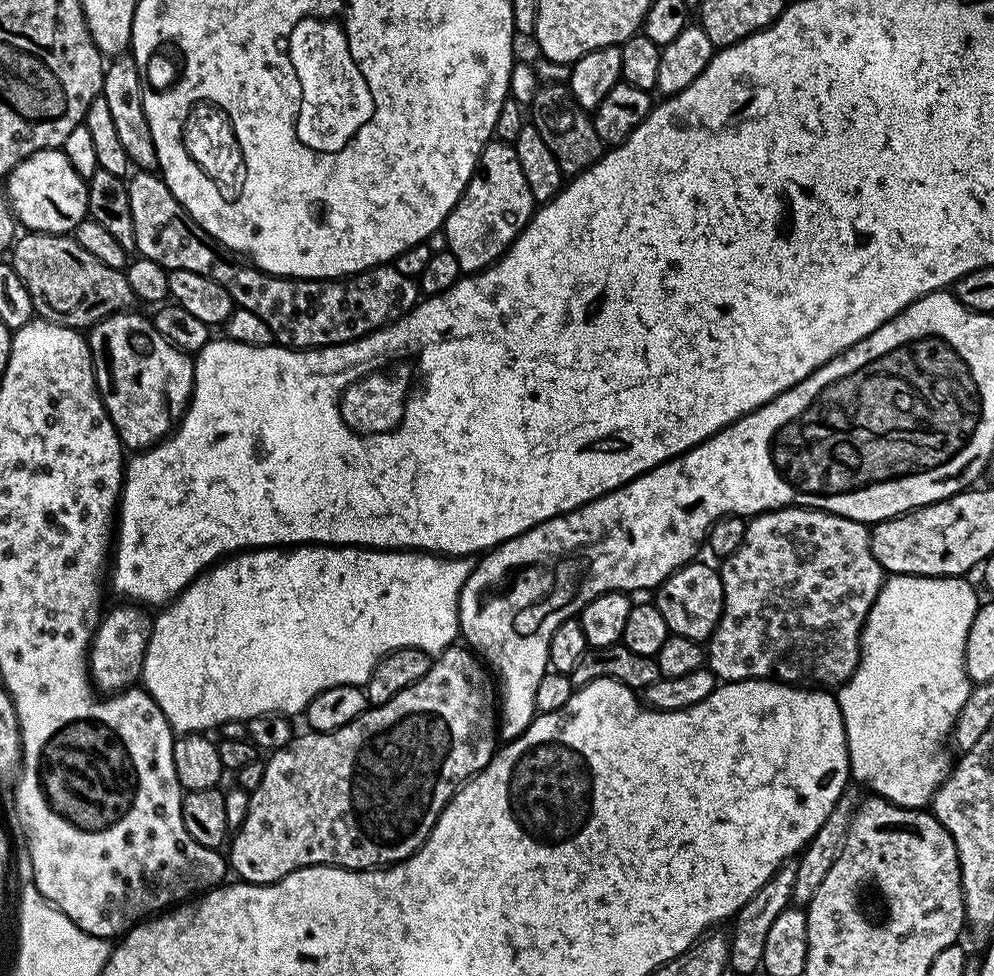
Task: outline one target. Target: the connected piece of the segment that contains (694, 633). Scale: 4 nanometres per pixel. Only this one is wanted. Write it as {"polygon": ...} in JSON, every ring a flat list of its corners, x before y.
{"polygon":[[700,563,683,564,674,574,670,574,670,578,666,578,655,589,654,603,671,635,707,642,718,626,724,609,724,591,719,571]]}

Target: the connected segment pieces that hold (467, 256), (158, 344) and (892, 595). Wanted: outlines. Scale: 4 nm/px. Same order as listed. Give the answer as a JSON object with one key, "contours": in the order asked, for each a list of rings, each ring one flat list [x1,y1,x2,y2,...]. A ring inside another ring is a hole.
{"contours":[[[495,138,489,140,476,164,476,173,458,198,454,210,450,210,444,219,442,230,446,234,448,251,458,258,461,273,475,274,496,263,528,225,533,211,530,186,526,186,526,174,522,174,515,144]],[[136,310,115,312,105,320,99,320,92,325,86,339,92,352,92,366,96,370,96,385,121,444,128,450,143,450,159,444,173,431,192,398,193,357,166,342,166,338,158,334,155,323,149,317,147,320,139,316]],[[889,575,878,590,878,598,874,598,874,606,870,606,870,614,864,623,864,631,860,633,860,661,854,674,835,693,835,698,842,710,842,722,848,739,848,770,853,781,866,784,875,795,897,804,903,808,927,809,932,803,932,795,940,789,940,784,948,776,950,760,944,753,944,743,948,744,955,726,959,711,971,694,973,683,968,679,964,669,966,654,966,638,970,634,970,626,974,622,974,614,978,607,976,592,972,589,971,579,963,576,893,576]]]}

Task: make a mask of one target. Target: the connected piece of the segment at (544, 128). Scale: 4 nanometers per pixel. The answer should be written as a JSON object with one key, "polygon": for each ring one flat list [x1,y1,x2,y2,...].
{"polygon":[[545,83,538,88,530,105,530,122,542,134,542,142,550,146,550,154,554,154,565,177,571,178,585,172,606,151,606,145,598,138,598,130,594,130,589,113,576,103,567,83]]}

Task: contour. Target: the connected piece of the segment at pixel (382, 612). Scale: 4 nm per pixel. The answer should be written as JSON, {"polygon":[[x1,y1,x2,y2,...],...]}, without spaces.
{"polygon":[[302,544,293,547,291,550,285,551,284,548,257,548,255,550,245,550,237,552,215,564,208,569,207,572,200,573,195,580,188,583,187,588,180,591,180,595,163,609,164,612,159,617,158,615,152,621,152,633,148,639,148,649,146,650,146,658,144,659,144,674,142,677,142,687,144,691,150,693,154,698,154,702,158,702,158,706,162,710,162,714,168,720,173,733,176,734,204,734,208,728,216,728,219,724,224,724,227,720,241,720,247,722,253,720,255,716,262,714,270,714,271,712,279,712,281,716,296,718,296,715,303,713,307,709,308,704,322,690,330,690,330,686,342,686,343,684,358,684,365,685,368,683,370,674,374,670,374,666,386,654,390,654,399,648,417,648,429,654,439,654,445,648,455,645,460,636,460,591,466,582,466,578,470,578,473,561,467,556,441,556,435,552,417,552,415,550,381,550,379,548,354,548,351,546,337,546,335,544]]}

